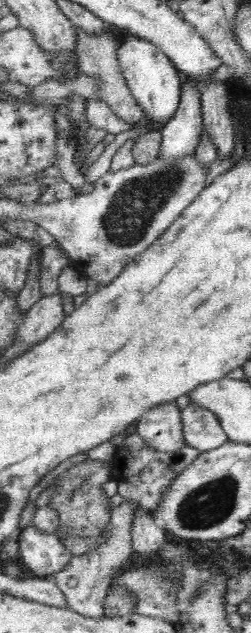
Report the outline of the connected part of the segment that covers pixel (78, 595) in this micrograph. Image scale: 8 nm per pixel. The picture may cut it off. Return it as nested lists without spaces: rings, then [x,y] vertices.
[[[124,500],[115,507],[110,517],[107,539],[93,551],[77,555],[77,557],[73,556],[69,567],[65,567],[65,571],[55,575],[56,585],[65,595],[67,606],[71,611],[89,617],[104,617],[104,602],[112,581],[134,559],[132,527],[133,521],[136,520],[138,507],[136,502],[128,500]]]

